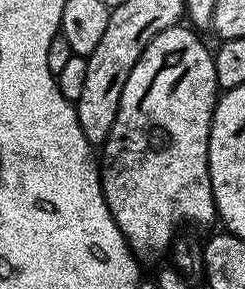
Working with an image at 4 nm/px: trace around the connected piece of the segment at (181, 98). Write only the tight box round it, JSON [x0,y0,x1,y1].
[100,25,219,260]

